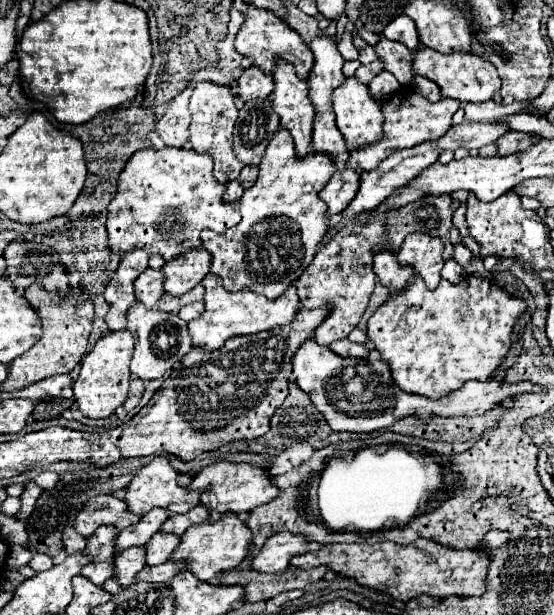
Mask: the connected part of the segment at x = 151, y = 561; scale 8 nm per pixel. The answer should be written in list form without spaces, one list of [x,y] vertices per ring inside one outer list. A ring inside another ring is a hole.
[[[156,533],[152,543],[148,543],[148,565],[160,565],[170,559],[170,553],[180,545],[180,537],[172,533]]]

